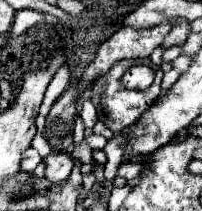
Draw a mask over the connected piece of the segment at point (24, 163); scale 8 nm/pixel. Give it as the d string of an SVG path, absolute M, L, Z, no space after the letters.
M29 147L27 151L23 151L23 155L21 155L21 169L23 171L35 171L35 167L41 163L41 155L33 149L33 147Z

